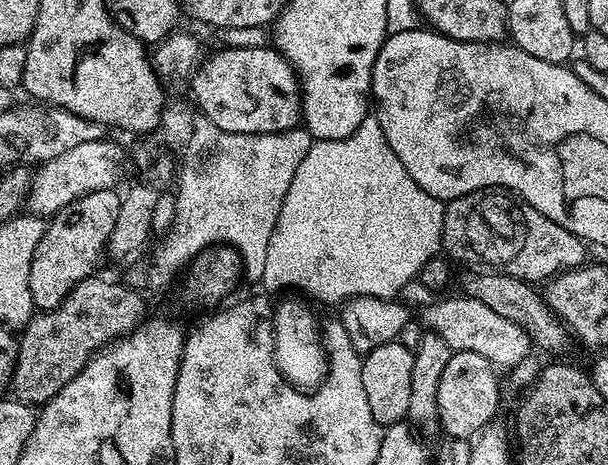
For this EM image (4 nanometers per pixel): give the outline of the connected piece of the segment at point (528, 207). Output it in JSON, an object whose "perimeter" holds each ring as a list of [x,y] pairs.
{"perimeter":[[[501,188],[477,190],[459,198],[452,198],[445,203],[444,232],[442,233],[442,250],[451,259],[466,262],[469,258],[483,258],[491,262],[491,267],[500,268],[501,273],[510,274],[514,278],[523,278],[531,284],[542,284],[564,270],[573,270],[585,263],[587,243],[572,232],[560,228],[548,216],[536,212],[532,204],[528,204],[517,194]]]}

